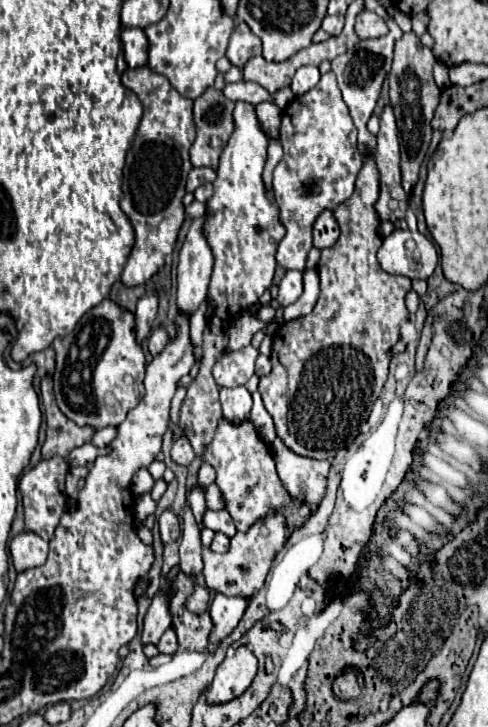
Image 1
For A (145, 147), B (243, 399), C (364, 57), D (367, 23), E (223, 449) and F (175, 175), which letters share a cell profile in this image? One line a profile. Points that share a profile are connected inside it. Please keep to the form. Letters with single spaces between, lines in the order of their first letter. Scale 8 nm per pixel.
A F
B
C
D
E

